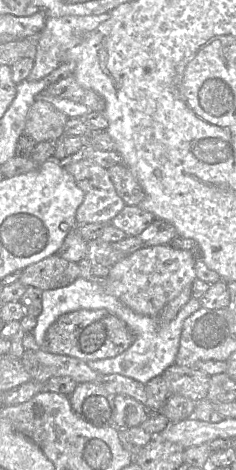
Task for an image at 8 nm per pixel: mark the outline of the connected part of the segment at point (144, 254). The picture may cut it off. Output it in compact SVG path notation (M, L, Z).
M169 244L142 247L109 268L108 279L103 285L104 290L133 312L149 317L158 317L163 308L183 289L191 288L192 282L196 279L195 260L196 258L191 252L175 249Z

